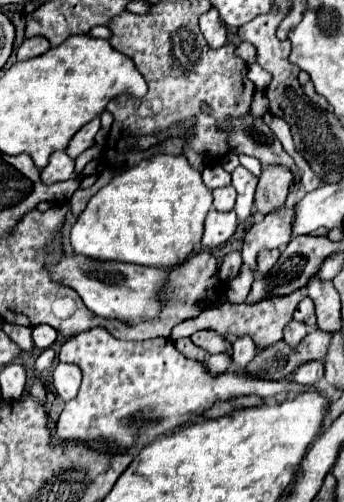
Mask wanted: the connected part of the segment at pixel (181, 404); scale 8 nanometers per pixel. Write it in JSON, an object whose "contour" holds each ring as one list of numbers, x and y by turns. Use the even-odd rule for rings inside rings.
{"contour":[[103,327,89,329,85,333,79,333,65,341,65,345,59,351,59,361,63,363,75,363,83,371,83,383,75,399,71,399,59,421,57,421,57,437,67,441,107,441,121,449,131,449,137,445,147,445,155,441,159,435,165,435,173,431,175,427,187,423,193,415,201,415,205,409,209,409,217,399,229,401,237,395,259,395,263,399,273,397,281,391,287,391,291,395,297,395,301,391,307,391,311,387,297,385,293,381,263,381,253,379,247,375,237,373,223,373,219,377,211,377,205,369,205,363,191,361,183,357,171,339,147,339,147,341,119,341,113,335,109,335]]}

